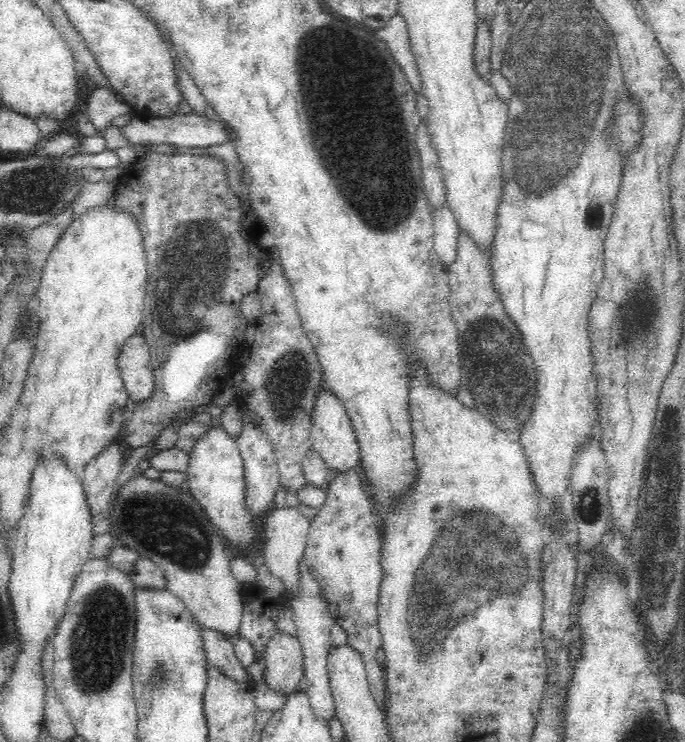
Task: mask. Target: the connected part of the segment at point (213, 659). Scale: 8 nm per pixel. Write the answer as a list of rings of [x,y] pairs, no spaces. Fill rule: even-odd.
[[[204,629],[202,632],[208,667],[216,667],[237,683],[248,682],[246,667],[238,661],[233,644],[224,639],[224,635],[219,632]]]

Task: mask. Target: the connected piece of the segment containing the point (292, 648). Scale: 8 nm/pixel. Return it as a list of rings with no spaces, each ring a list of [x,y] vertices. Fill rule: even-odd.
[[[277,630],[268,640],[264,680],[276,692],[296,692],[299,680],[305,675],[304,651],[296,636]]]

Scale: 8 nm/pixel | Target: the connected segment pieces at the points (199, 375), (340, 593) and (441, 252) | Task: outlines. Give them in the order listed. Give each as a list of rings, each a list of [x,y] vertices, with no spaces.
[[[146,153],[142,158],[126,168],[124,174],[115,183],[116,201],[114,209],[123,213],[128,213],[136,219],[138,231],[143,237],[143,246],[147,264],[147,285],[145,292],[145,303],[143,308],[143,335],[151,348],[151,365],[155,373],[155,391],[150,398],[135,403],[132,417],[126,420],[125,430],[120,434],[121,443],[126,450],[138,448],[152,443],[168,425],[174,412],[184,410],[184,408],[194,408],[210,404],[213,397],[227,387],[227,381],[230,380],[232,373],[236,368],[242,365],[245,330],[249,322],[243,315],[241,304],[243,298],[251,292],[257,292],[260,276],[258,275],[258,262],[250,254],[249,244],[242,238],[240,231],[242,220],[242,208],[240,200],[230,190],[228,176],[225,168],[226,163],[221,157],[216,155],[191,155],[191,154],[161,154]]]
[[[359,468],[336,475],[324,491],[325,503],[317,509],[311,520],[302,562],[306,566],[306,572],[310,570],[308,574],[316,581],[319,589],[326,593],[328,609],[335,624],[344,628],[347,642],[364,657],[370,693],[385,718],[385,675],[376,660],[376,653],[382,648],[383,642],[378,627],[378,604],[383,583],[383,542]]]
[[[448,207],[431,211],[431,215],[435,226],[434,247],[437,252],[438,263],[447,268],[456,260],[458,254],[459,226]]]

